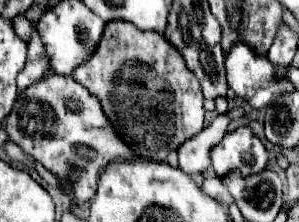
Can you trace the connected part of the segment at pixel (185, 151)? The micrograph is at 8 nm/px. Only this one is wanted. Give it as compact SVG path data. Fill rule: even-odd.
M234 108L226 115L218 115L218 118L208 128L204 128L198 136L186 140L178 148L180 168L190 176L206 172L206 168L210 166L210 150L224 138L230 121L240 115L243 117L243 114L242 108Z

